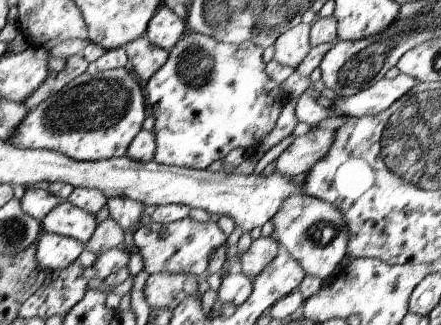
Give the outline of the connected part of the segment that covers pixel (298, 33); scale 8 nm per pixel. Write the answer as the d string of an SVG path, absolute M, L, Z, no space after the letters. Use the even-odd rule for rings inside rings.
M300 22L273 43L275 52L273 59L282 65L289 65L296 69L301 61L312 49L309 40L311 24Z

